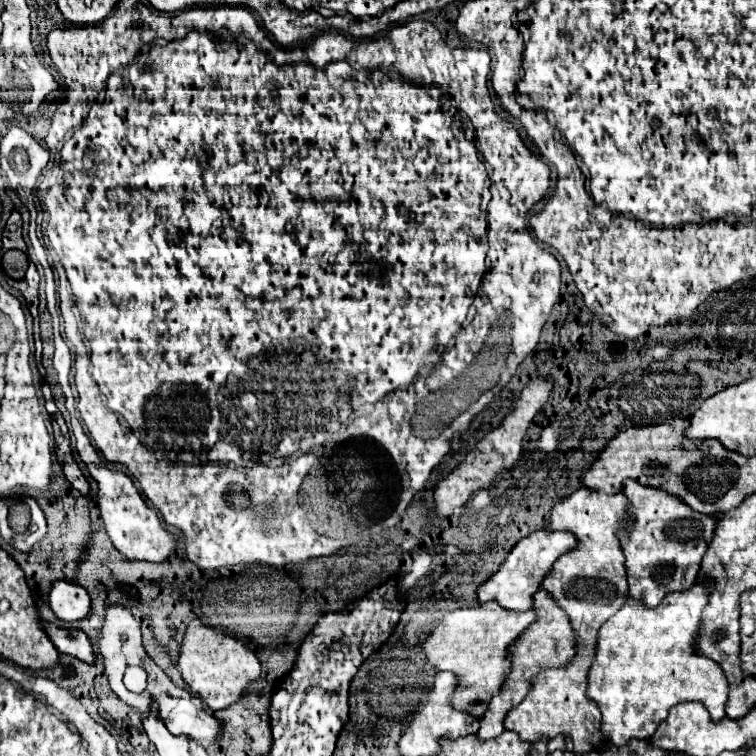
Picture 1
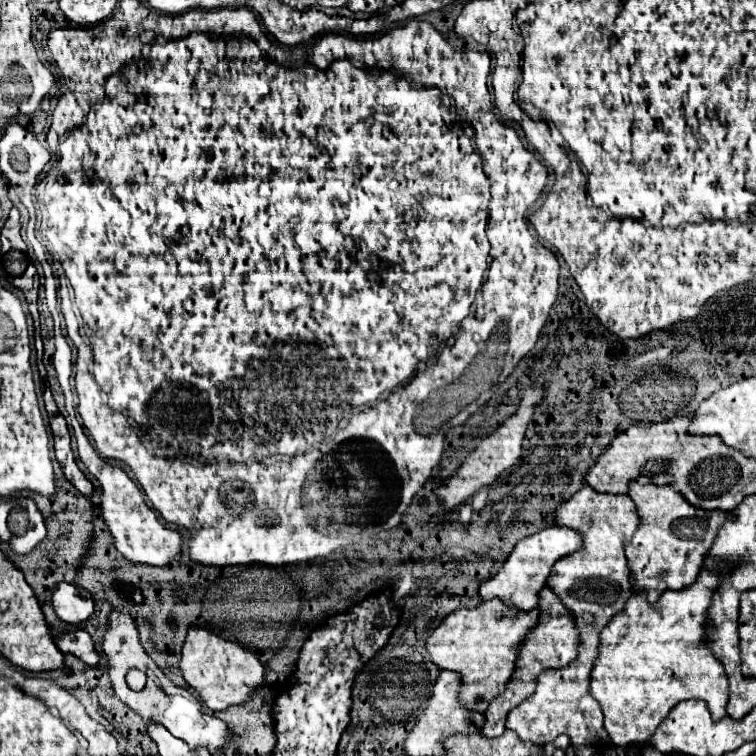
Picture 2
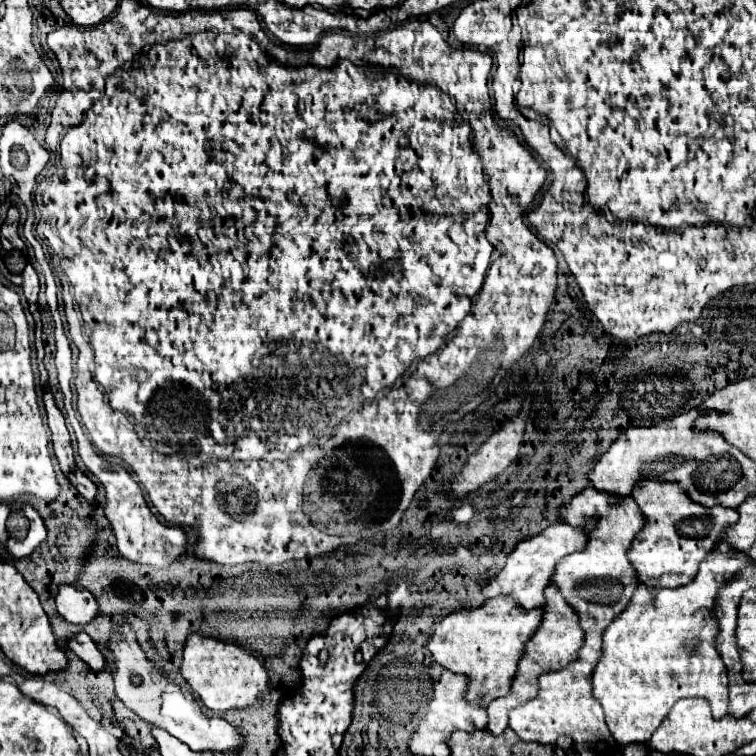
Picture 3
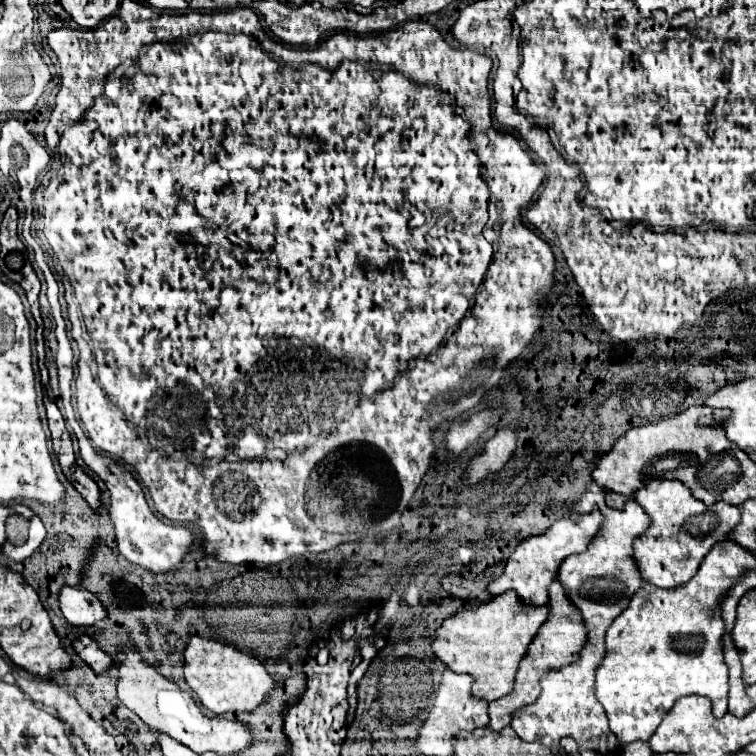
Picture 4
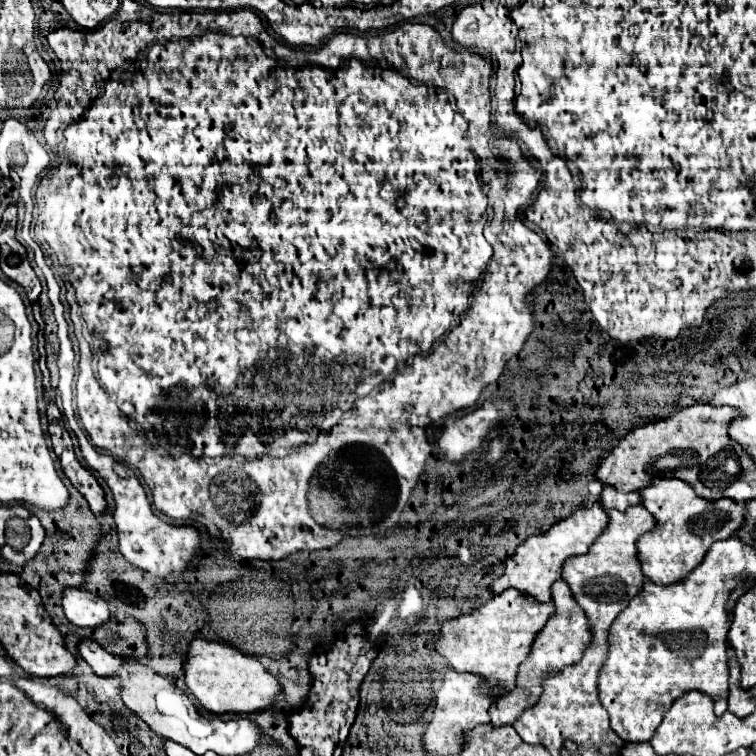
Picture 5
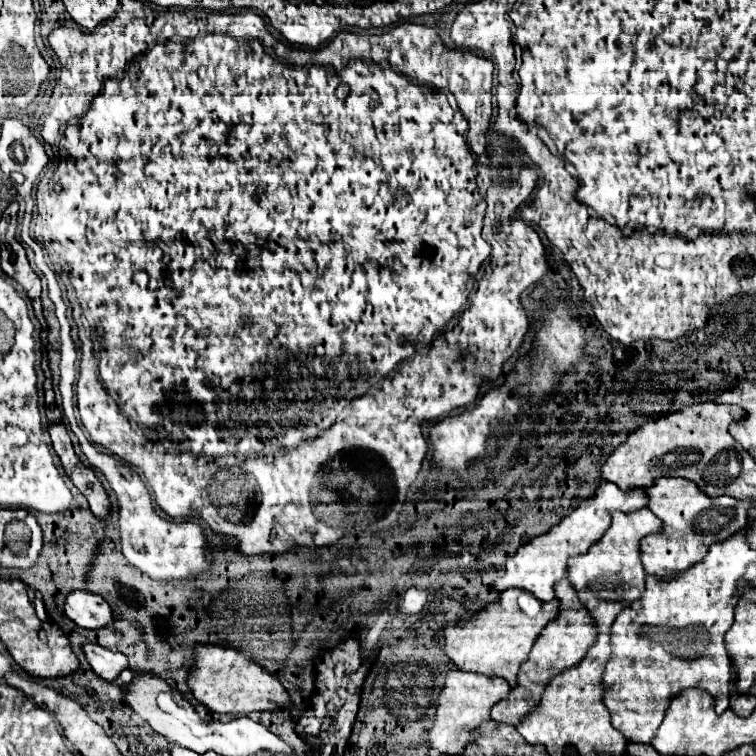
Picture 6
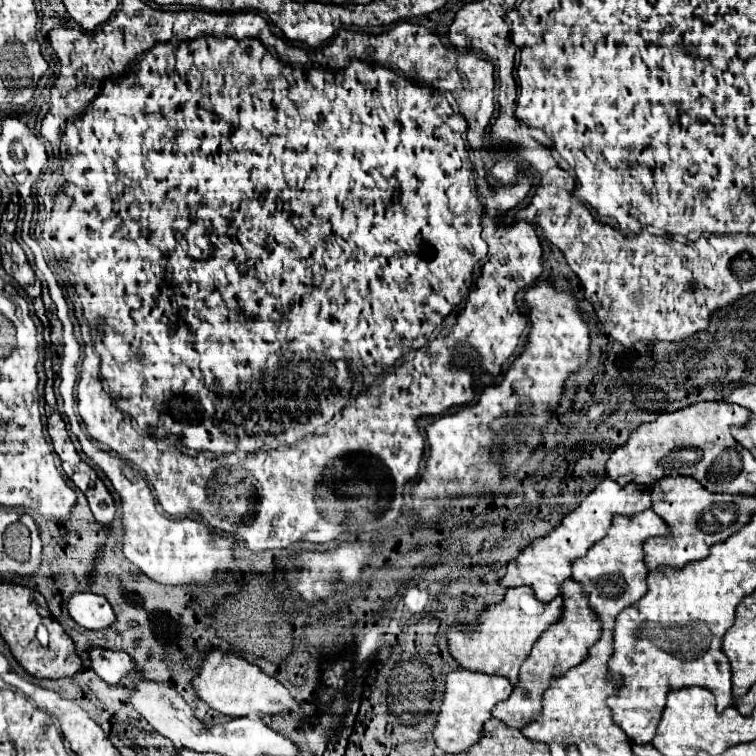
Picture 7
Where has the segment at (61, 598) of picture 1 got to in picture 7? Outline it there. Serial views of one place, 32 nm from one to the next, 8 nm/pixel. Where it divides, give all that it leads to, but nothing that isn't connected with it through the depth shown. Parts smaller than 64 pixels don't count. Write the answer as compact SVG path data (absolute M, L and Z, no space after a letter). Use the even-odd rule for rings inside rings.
M76 592L68 600L70 618L88 630L102 630L116 622L112 606L104 596L92 592Z

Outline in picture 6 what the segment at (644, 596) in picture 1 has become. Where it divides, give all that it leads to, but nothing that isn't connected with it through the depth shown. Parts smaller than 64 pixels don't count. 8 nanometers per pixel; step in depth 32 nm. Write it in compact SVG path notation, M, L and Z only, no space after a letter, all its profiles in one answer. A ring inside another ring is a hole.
M658 478L644 490L644 494L648 498L648 510L662 520L662 528L640 540L640 558L644 572L660 580L672 580L686 572L706 556L710 544L740 532L748 524L748 510L752 504L750 500L736 500L728 496L708 498L684 478Z

